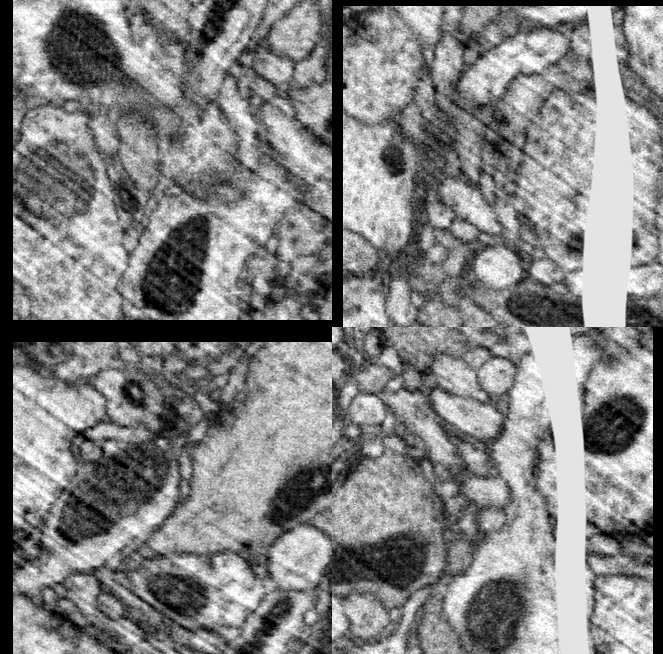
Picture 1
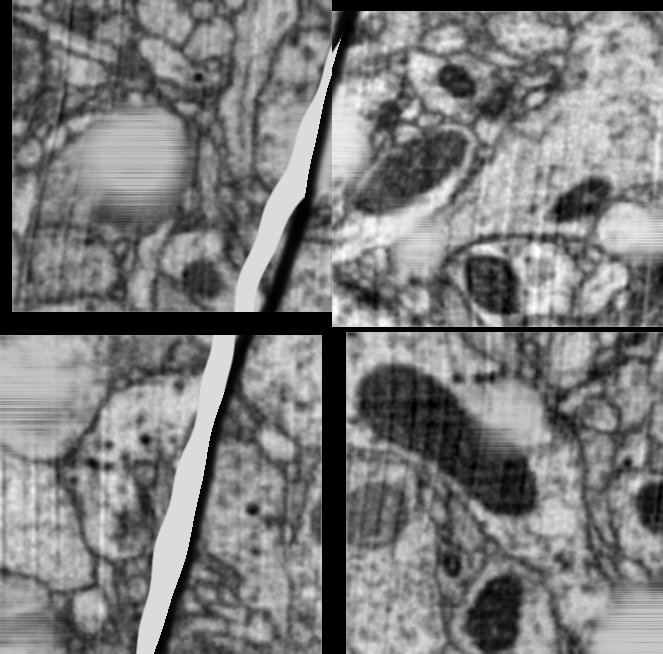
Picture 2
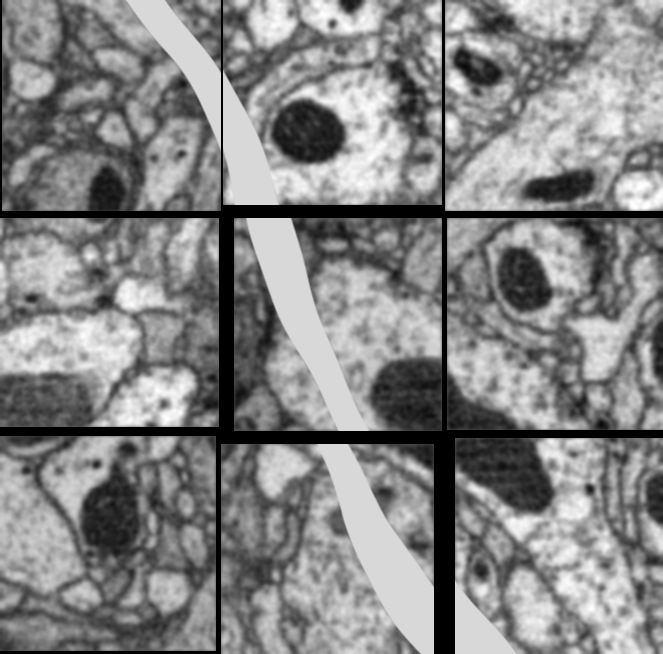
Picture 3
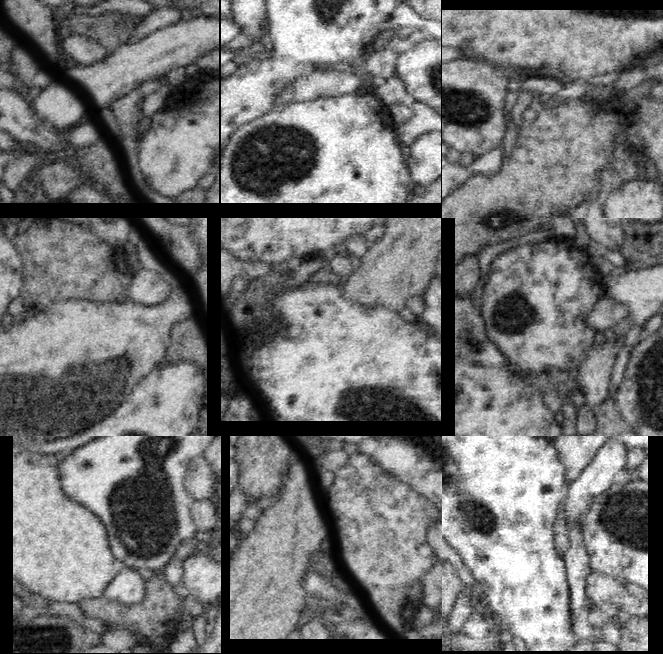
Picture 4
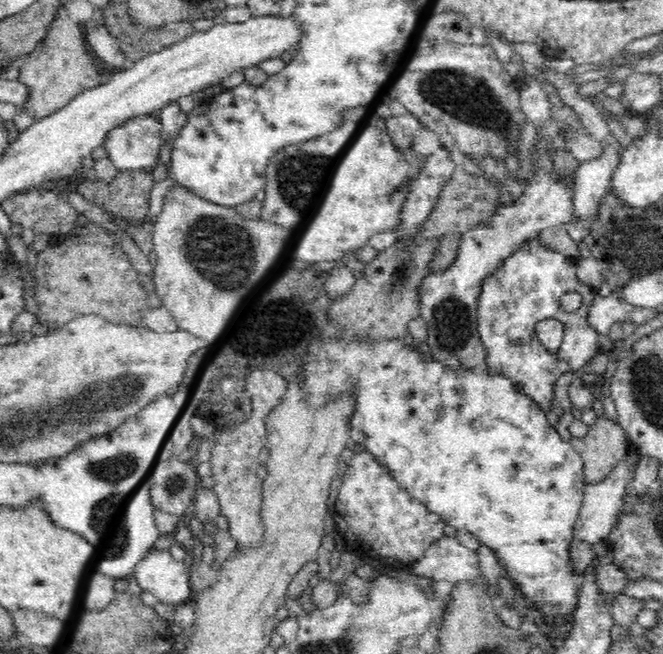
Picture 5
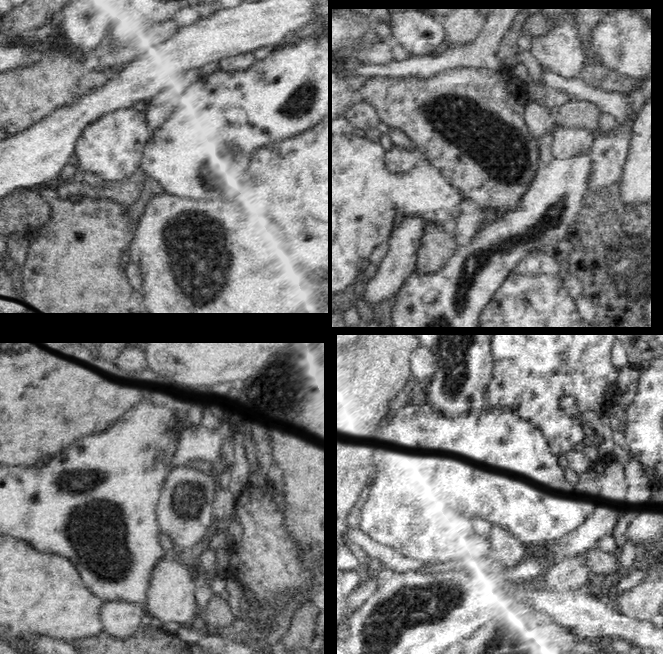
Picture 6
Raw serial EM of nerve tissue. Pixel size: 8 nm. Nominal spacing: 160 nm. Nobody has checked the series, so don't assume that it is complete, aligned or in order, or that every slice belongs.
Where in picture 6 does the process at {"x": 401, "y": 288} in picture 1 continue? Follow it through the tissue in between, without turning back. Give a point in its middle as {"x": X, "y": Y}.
{"x": 120, "y": 620}

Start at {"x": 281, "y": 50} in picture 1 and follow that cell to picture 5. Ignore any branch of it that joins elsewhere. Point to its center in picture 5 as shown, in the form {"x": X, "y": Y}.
{"x": 606, "y": 442}

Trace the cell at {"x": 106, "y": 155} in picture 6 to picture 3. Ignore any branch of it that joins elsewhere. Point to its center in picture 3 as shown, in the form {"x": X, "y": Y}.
{"x": 114, "y": 130}

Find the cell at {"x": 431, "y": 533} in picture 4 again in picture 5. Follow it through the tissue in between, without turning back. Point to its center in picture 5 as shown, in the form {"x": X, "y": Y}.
{"x": 447, "y": 560}

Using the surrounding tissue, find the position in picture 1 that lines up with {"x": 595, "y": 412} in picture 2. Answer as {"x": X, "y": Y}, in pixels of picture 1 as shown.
{"x": 266, "y": 68}

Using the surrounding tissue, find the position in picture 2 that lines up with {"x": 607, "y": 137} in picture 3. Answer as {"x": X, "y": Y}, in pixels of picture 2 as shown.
{"x": 600, "y": 168}

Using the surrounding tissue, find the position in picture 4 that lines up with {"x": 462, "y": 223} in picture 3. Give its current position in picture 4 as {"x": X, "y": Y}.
{"x": 435, "y": 226}

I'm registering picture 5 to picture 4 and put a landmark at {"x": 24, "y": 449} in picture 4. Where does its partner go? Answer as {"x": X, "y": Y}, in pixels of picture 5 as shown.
{"x": 9, "y": 461}

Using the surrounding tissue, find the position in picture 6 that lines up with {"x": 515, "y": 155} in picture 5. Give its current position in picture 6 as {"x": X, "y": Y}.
{"x": 509, "y": 170}

